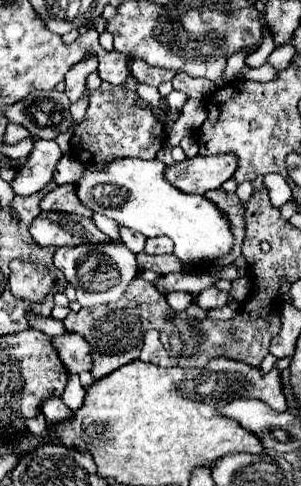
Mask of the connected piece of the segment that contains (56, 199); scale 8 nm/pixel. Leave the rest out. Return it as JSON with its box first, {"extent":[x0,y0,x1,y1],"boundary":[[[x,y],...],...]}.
{"extent":[41,184,93,218],"boundary":[[[63,184],[51,190],[43,200],[41,200],[41,210],[57,210],[57,212],[69,212],[69,214],[79,214],[93,218],[93,210],[87,210],[77,194],[75,194],[75,184]]]}

